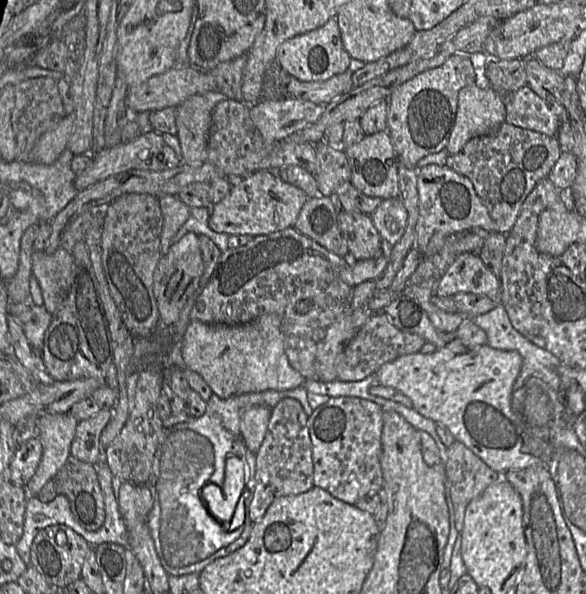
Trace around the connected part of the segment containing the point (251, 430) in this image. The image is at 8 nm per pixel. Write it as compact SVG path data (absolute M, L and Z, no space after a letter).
M256 406L247 410L241 418L241 433L246 446L253 453L260 449L270 421L272 409Z

